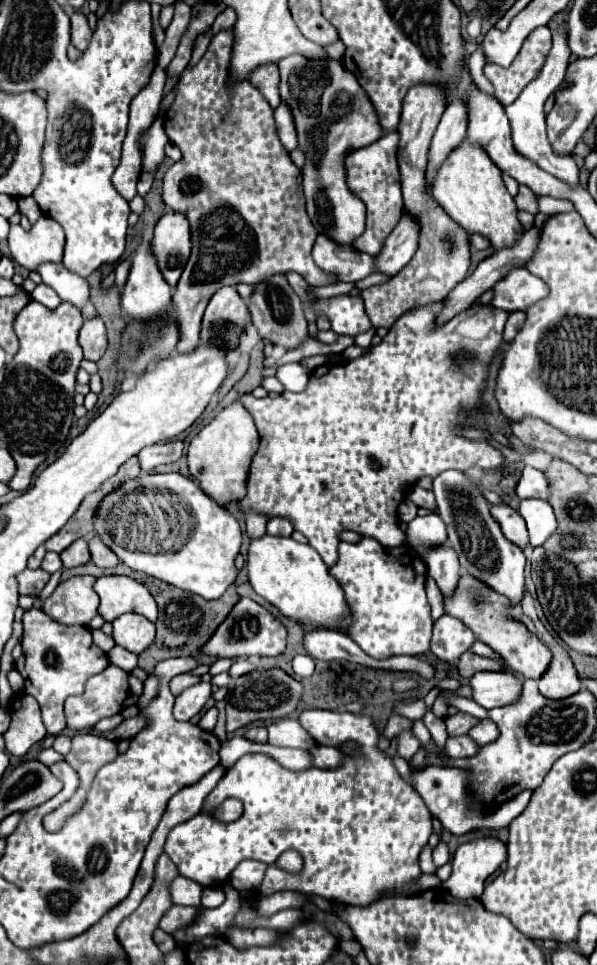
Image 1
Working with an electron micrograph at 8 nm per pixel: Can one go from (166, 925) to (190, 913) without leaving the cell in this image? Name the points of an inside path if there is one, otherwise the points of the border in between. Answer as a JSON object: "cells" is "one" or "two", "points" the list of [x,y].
{"cells":"one","points":[[173,922]]}

